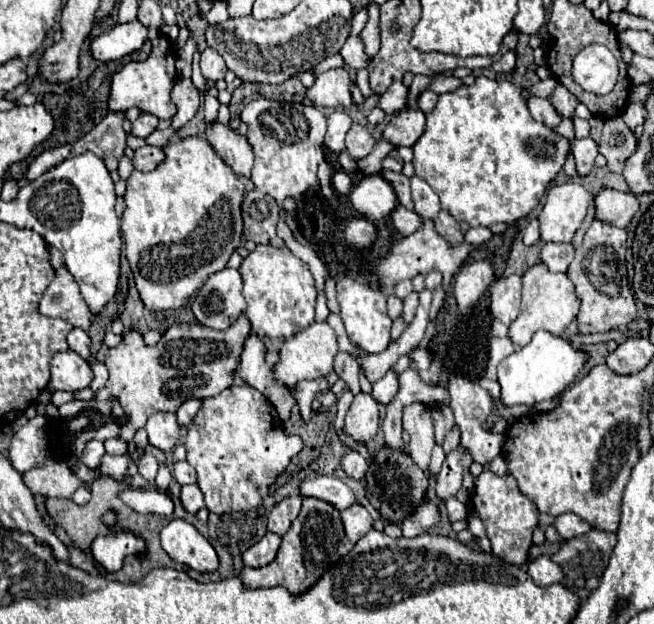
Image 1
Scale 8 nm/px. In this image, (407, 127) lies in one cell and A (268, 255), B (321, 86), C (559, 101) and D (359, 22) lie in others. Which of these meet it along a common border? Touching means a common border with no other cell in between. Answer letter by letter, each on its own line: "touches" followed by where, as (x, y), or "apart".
A: apart
B: apart
C: apart
D: apart

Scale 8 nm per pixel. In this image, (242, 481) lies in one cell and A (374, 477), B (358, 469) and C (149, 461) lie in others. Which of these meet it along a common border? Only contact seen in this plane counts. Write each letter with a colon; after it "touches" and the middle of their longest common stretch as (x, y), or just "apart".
A: apart
B: apart
C: apart

